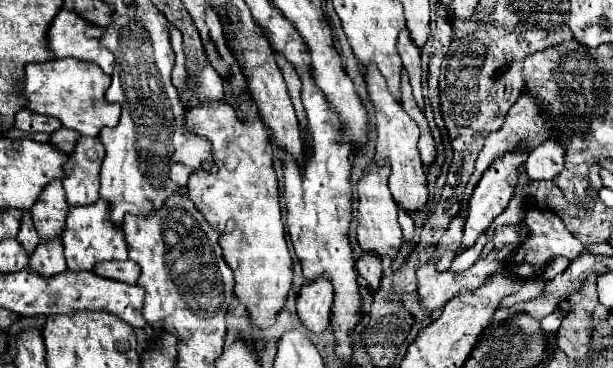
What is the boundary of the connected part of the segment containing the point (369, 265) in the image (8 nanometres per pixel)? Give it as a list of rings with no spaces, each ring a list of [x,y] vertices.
[[[364,253],[364,255],[356,261],[356,269],[358,269],[358,275],[364,279],[364,283],[366,283],[372,291],[378,291],[378,289],[380,289],[382,263],[380,263],[378,257],[372,257],[372,253]]]

